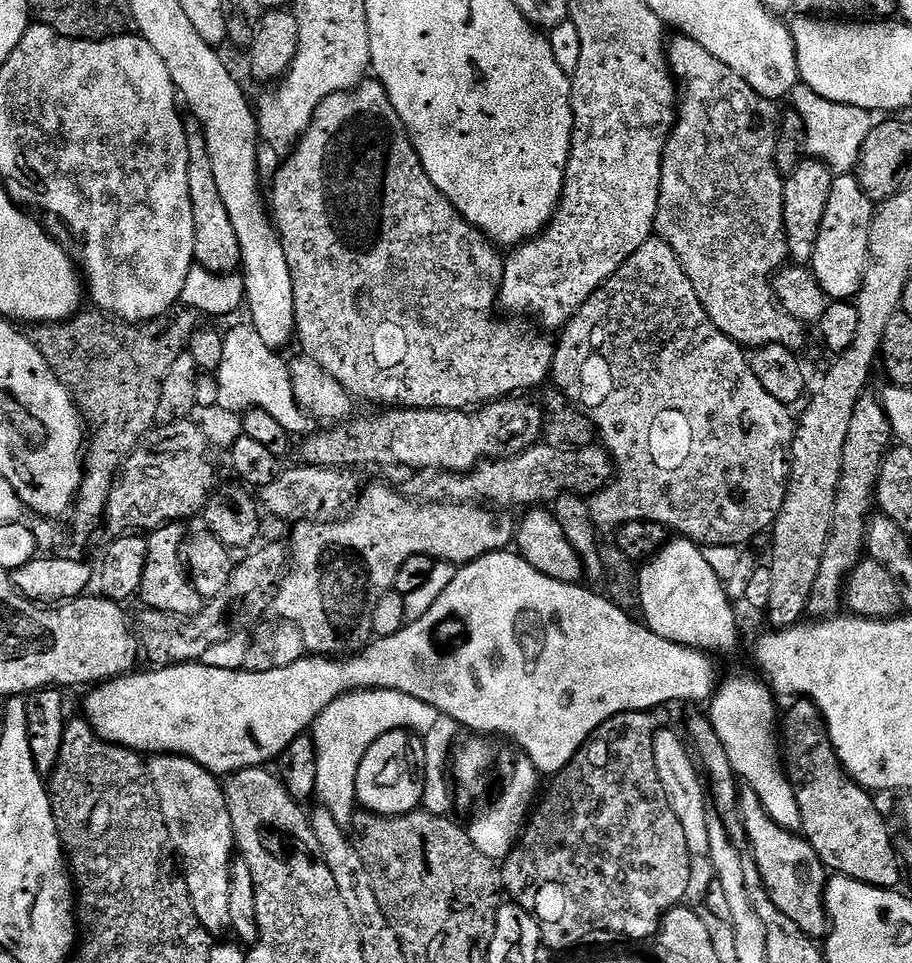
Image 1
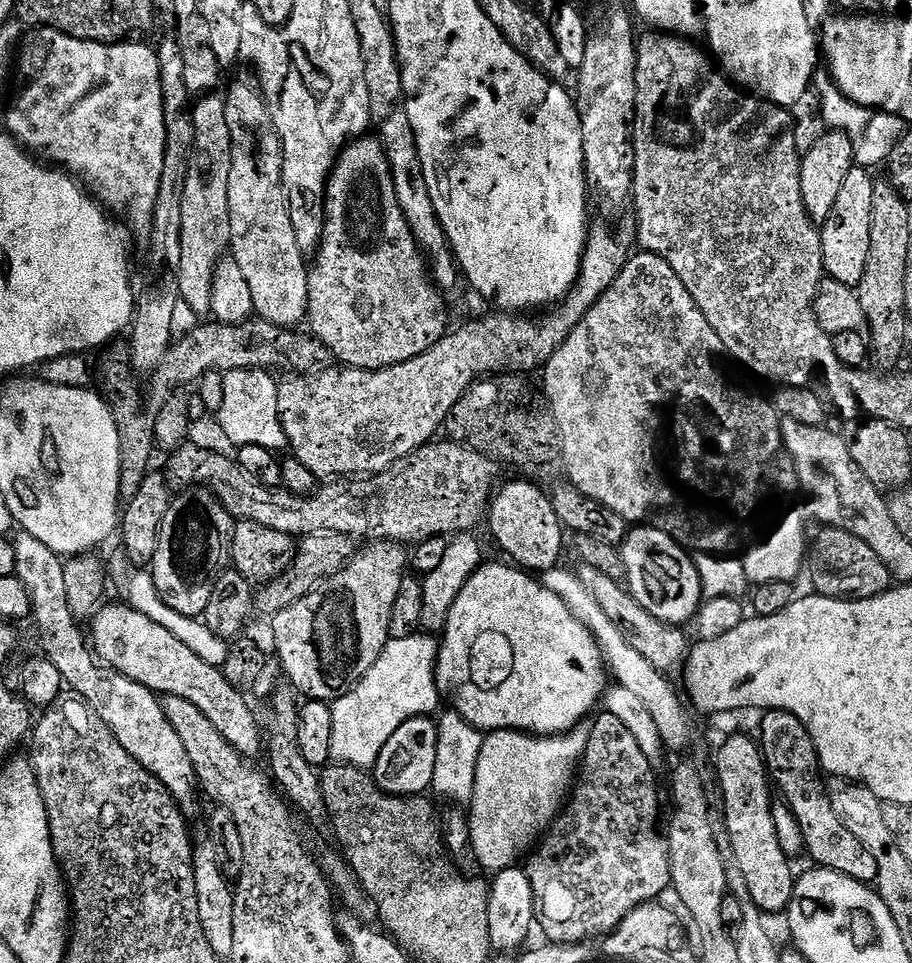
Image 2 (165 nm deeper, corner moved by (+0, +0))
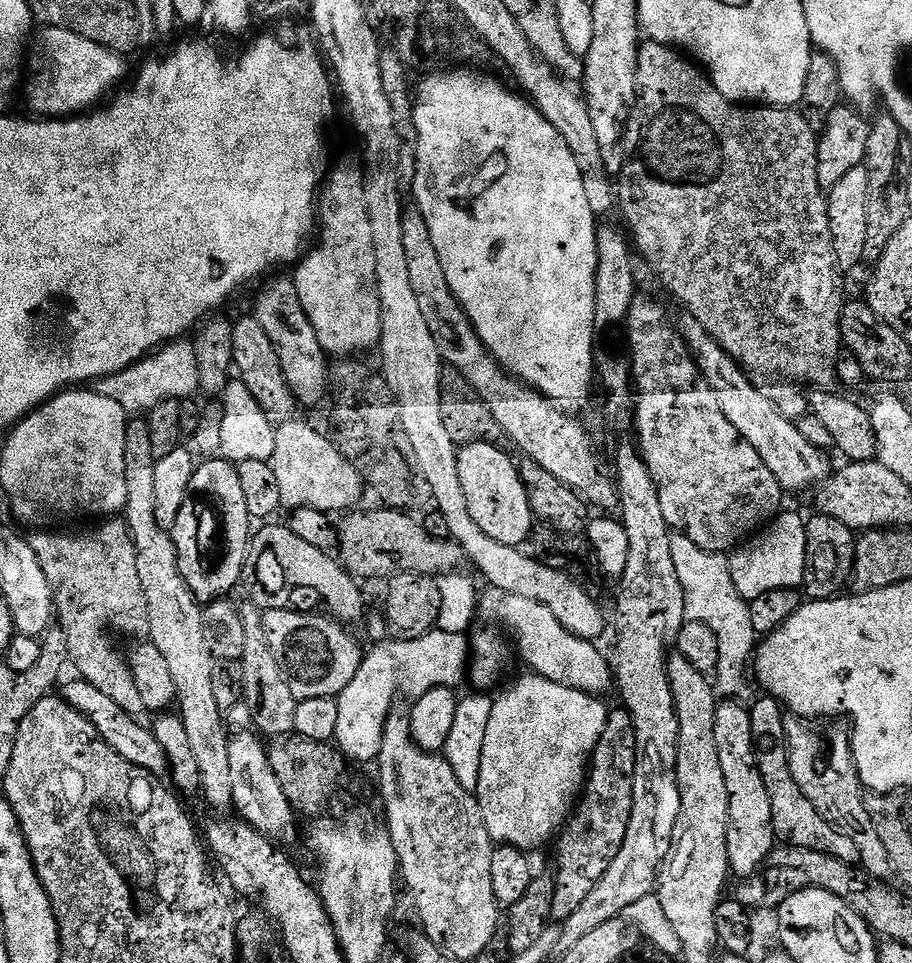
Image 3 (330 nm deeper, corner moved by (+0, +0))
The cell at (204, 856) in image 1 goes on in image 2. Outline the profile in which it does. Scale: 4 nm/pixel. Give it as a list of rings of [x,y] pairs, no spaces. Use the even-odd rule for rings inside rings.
[[[22,532],[19,537],[13,539],[13,546],[16,554],[16,566],[14,573],[24,586],[26,586],[29,600],[29,609],[32,620],[36,622],[39,632],[42,634],[41,651],[45,659],[52,661],[57,666],[58,672],[62,674],[65,685],[79,698],[84,699],[91,709],[110,727],[118,742],[125,747],[130,754],[146,771],[154,774],[158,782],[172,795],[174,801],[184,813],[185,817],[192,818],[196,812],[196,792],[198,793],[198,781],[193,763],[190,762],[189,754],[186,753],[186,746],[174,731],[174,726],[166,719],[165,711],[160,704],[161,699],[155,692],[133,679],[126,678],[115,668],[109,667],[96,656],[95,651],[88,645],[84,631],[78,628],[78,622],[69,609],[66,599],[66,576],[63,559],[48,546],[39,542],[33,535]]]

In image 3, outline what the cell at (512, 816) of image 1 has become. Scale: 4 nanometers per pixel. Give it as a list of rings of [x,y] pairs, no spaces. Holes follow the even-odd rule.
[[[529,675],[495,701],[478,785],[493,840],[521,850],[542,847],[565,827],[586,787],[590,757],[604,737],[610,715],[599,695]]]

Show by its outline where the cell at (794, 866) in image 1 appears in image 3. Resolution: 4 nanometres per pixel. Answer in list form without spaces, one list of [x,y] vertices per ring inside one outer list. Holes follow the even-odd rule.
[[[724,698],[717,706],[717,744],[722,762],[722,772],[728,783],[730,796],[730,822],[728,824],[728,867],[736,878],[755,876],[767,865],[772,849],[777,847],[776,826],[772,823],[772,803],[758,763],[756,735],[752,733],[752,714],[747,707],[740,705],[736,698]]]

